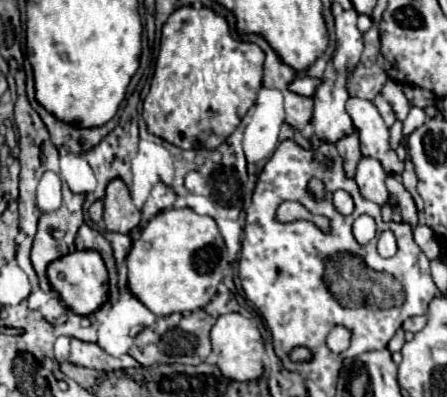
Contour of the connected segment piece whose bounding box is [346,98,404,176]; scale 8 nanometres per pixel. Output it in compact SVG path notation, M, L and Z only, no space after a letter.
M348 98L346 112L360 134L362 156L378 160L386 174L400 176L404 172L404 162L394 150L390 150L390 128L384 124L376 106L370 100Z

